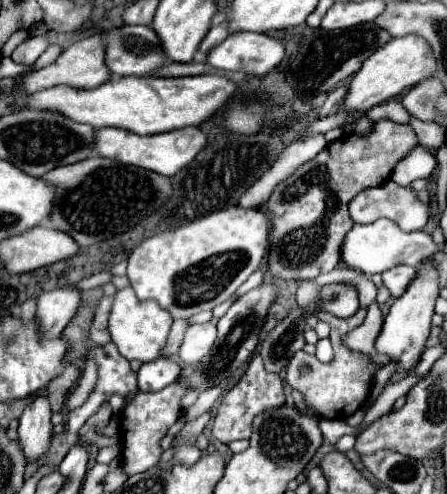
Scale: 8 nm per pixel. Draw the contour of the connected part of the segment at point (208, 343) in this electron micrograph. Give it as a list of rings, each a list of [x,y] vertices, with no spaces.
[[[213,322],[189,326],[183,338],[183,344],[179,348],[179,358],[185,364],[197,364],[213,346],[215,336],[217,336],[217,328]]]

